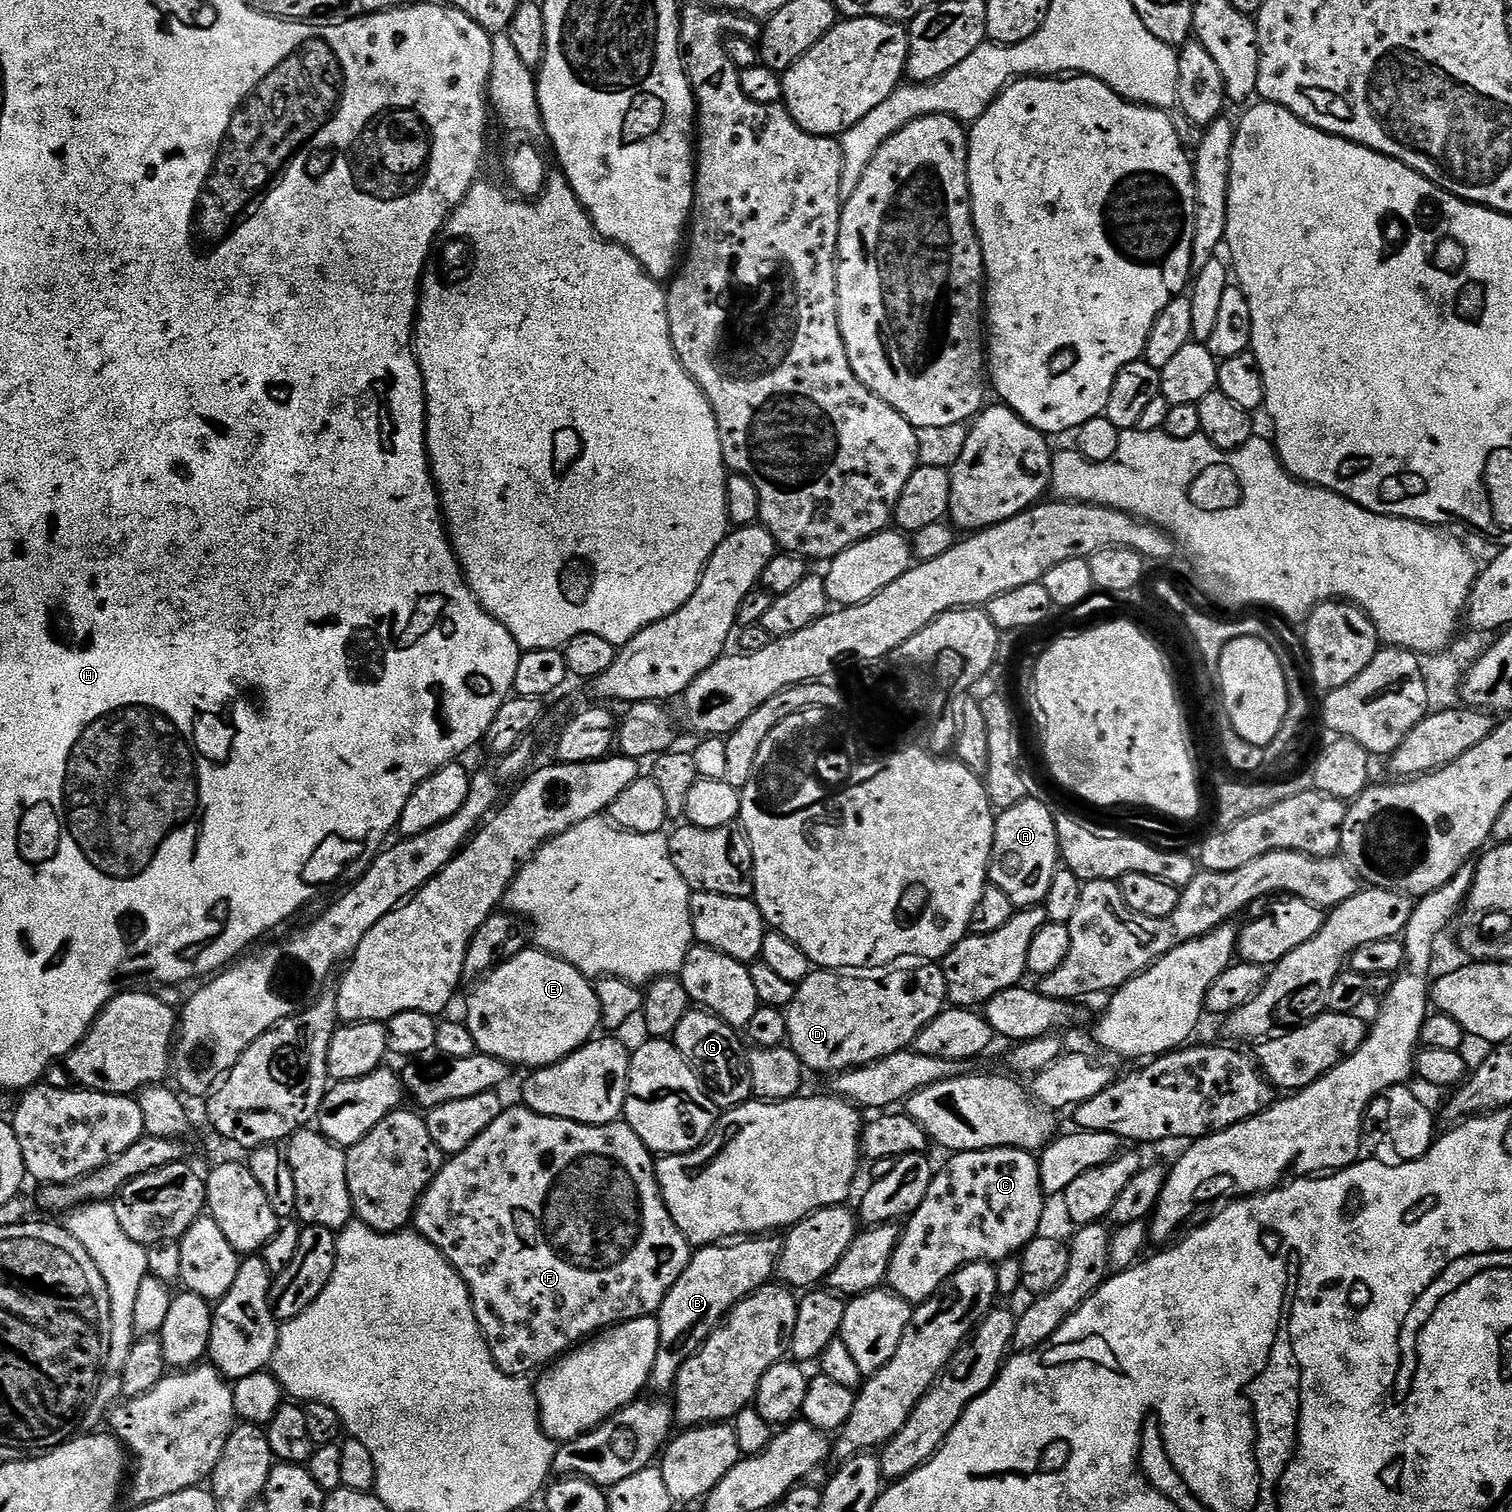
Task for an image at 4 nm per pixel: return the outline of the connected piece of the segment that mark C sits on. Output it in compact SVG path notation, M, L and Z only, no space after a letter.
M987 1148L977 1152L958 1152L948 1168L933 1175L928 1196L913 1212L902 1235L892 1264L888 1268L887 1287L913 1306L936 1295L960 1268L981 1262L999 1262L1023 1252L1030 1241L1041 1235L1046 1193L1040 1181L1040 1162L1022 1148Z

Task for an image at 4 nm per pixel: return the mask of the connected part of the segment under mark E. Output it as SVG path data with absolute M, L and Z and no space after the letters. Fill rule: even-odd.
M519 952L514 959L497 964L477 984L480 985L476 993L468 1000L468 1029L470 1034L474 1034L476 1047L483 1055L498 1058L509 1066L525 1064L528 1070L535 1070L546 1068L549 1064L558 1064L589 1043L594 1036L592 1031L601 1027L600 1003L593 981L579 968L550 952Z

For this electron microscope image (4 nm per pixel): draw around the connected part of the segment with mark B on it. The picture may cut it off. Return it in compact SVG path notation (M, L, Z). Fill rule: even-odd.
M748 1238L727 1246L701 1248L693 1255L680 1281L666 1294L658 1313L660 1341L650 1381L651 1391L656 1391L653 1393L671 1393L680 1367L703 1346L709 1334L720 1327L720 1321L740 1301L759 1292L771 1281L768 1279L773 1279L780 1249L781 1245L775 1244L772 1238Z

